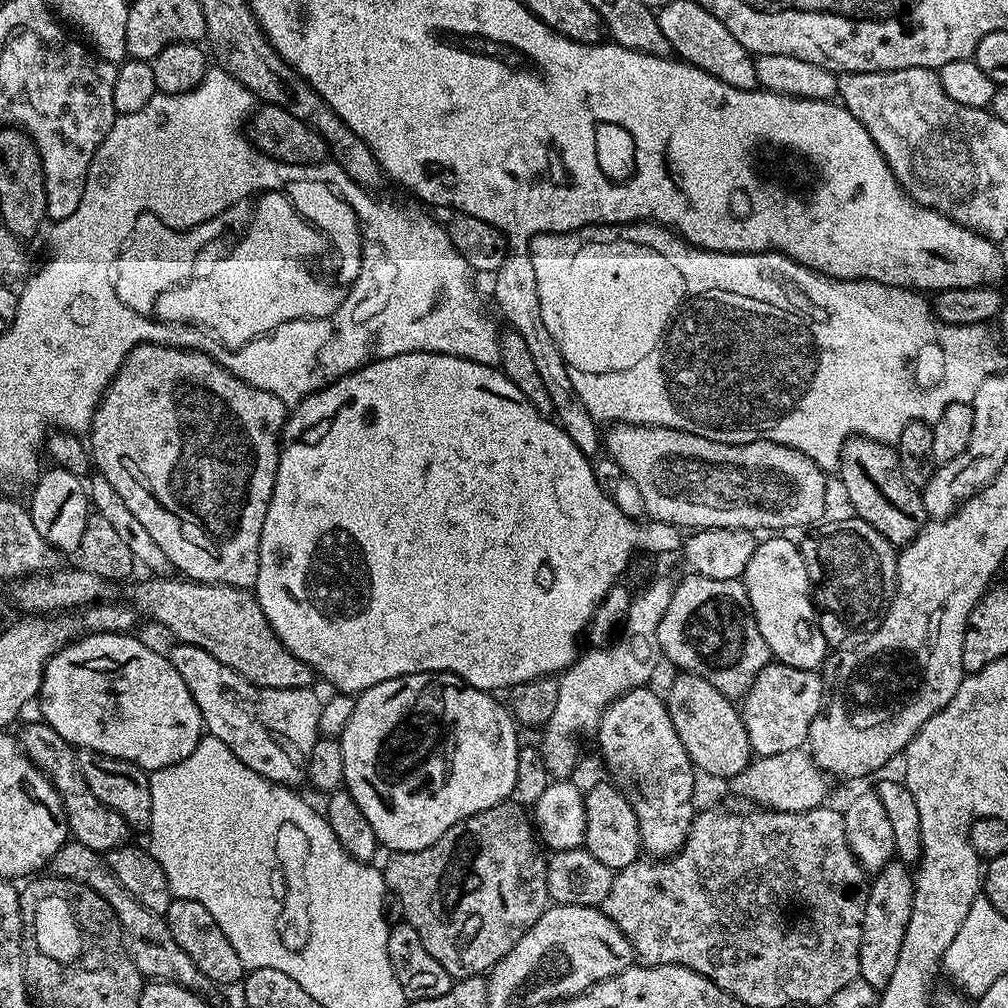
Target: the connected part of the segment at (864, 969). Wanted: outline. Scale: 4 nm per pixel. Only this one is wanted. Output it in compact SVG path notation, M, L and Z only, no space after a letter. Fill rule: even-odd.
M896 858L875 873L871 881L866 898L866 914L862 918L862 942L858 950L858 966L859 979L865 980L877 990L883 990L887 986L890 977L894 975L894 966L898 966L898 954L906 938L906 926L910 926L915 889L913 869Z

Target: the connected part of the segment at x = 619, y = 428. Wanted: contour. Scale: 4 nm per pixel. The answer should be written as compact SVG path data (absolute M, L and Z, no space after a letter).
M616 422L609 428L612 429L609 432L605 431L602 436L603 447L606 452L608 448L609 454L616 459L617 466L628 475L629 482L636 487L636 492L640 495L640 500L644 503L645 510L649 512L647 515L651 519L674 524L681 530L699 530L702 528L746 528L749 530L772 528L768 530L788 530L784 528L800 528L803 524L808 524L807 526L815 525L821 519L819 516L824 512L825 473L814 461L806 458L804 452L794 450L785 444L770 442L769 440L759 440L749 444L723 444L722 442L710 442L692 432L683 432L673 428L651 428L648 424L621 424Z

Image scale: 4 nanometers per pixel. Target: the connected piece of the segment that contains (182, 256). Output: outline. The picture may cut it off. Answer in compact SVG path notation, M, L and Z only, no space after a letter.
M240 200L233 208L215 216L212 220L202 222L187 230L166 226L152 212L143 212L134 222L132 237L128 239L119 256L116 257L112 285L130 310L143 316L155 313L158 298L166 290L175 288L177 284L191 280L196 268L196 255L207 246L211 240L216 240L228 224L247 225L250 220L250 204L248 200Z

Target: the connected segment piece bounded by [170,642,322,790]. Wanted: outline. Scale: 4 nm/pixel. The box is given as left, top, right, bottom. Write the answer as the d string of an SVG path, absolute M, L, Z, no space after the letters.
M179 642L171 645L170 659L172 664L182 674L182 682L190 690L194 702L204 719L207 735L218 738L230 746L233 754L250 770L262 774L267 780L275 784L282 784L285 788L299 789L306 780L308 770L308 754L315 746L320 734L320 705L321 697L315 696L312 688L259 688L242 678L230 666L222 666L218 658L206 654L198 646L190 646Z

